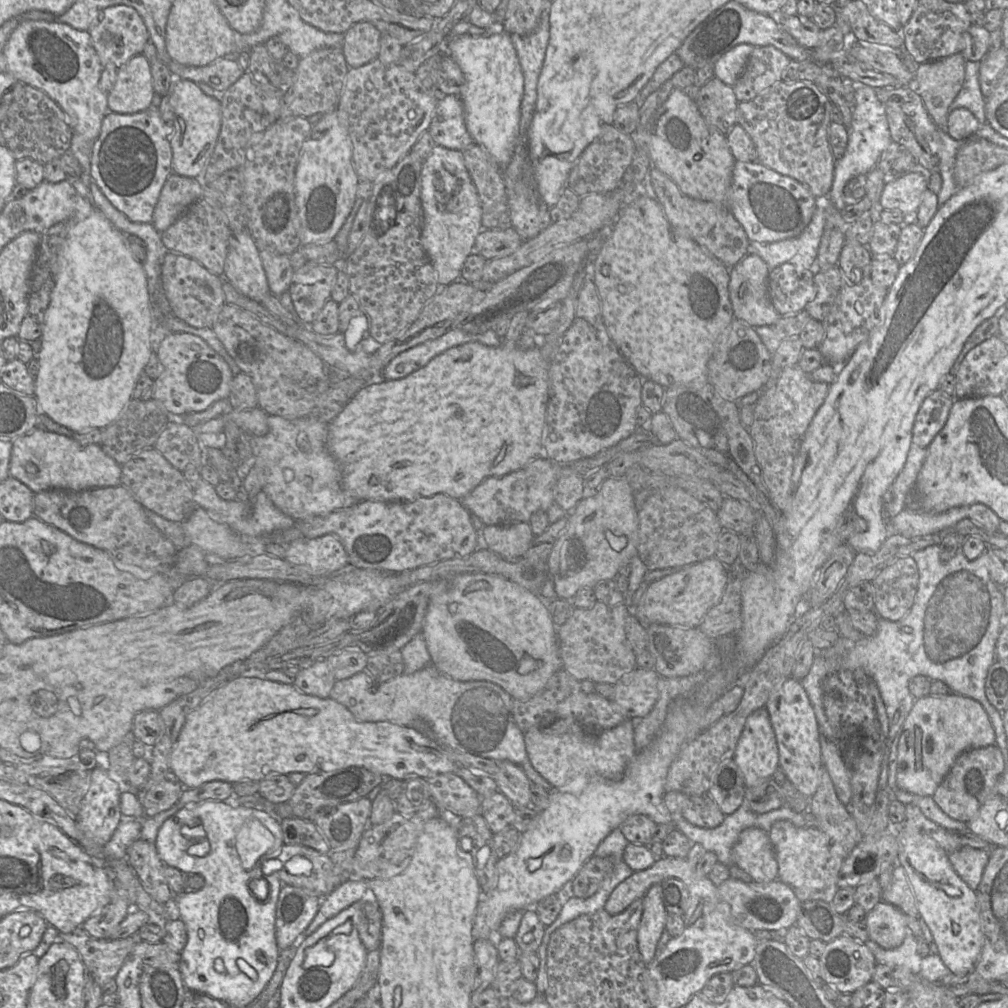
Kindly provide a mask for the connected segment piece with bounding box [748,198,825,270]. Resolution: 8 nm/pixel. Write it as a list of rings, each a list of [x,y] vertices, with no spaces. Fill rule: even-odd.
[[[816,198],[816,208],[813,217],[804,231],[797,237],[773,243],[750,242],[748,253],[760,256],[770,270],[786,262],[800,262],[804,268],[809,269],[818,255],[818,249],[825,226],[825,198]]]

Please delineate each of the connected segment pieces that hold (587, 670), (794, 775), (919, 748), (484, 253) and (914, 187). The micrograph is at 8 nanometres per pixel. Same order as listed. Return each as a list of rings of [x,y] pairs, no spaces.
[[[596,602],[592,608],[573,607],[566,622],[557,628],[557,640],[562,668],[578,681],[615,685],[636,665],[636,654],[629,644],[625,624],[629,608],[625,604],[607,606]]]
[[[790,677],[781,685],[781,687],[775,687],[772,690],[765,704],[765,709],[769,713],[770,722],[777,740],[779,767],[793,783],[798,792],[811,798],[816,793],[821,783],[824,765],[821,755],[820,727],[817,723],[815,712],[806,690],[803,688],[800,681]]]
[[[961,694],[927,695],[915,699],[903,724],[897,745],[897,787],[919,796],[933,796],[960,754],[972,748],[995,745],[995,730],[983,706]]]
[[[512,226],[506,229],[483,229],[476,237],[474,253],[491,260],[513,253],[522,243],[523,239]]]
[[[913,171],[899,174],[886,181],[879,203],[885,210],[899,210],[905,217],[913,217],[927,189],[924,173]]]

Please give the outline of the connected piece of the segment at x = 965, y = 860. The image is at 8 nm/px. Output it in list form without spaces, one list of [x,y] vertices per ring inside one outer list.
[[[962,846],[948,853],[948,859],[959,877],[974,891],[977,889],[989,860],[987,849]]]

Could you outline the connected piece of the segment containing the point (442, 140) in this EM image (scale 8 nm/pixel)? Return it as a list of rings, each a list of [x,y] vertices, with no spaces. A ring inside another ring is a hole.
[[[444,95],[439,99],[429,132],[437,145],[464,151],[475,143],[467,130],[460,96]]]

